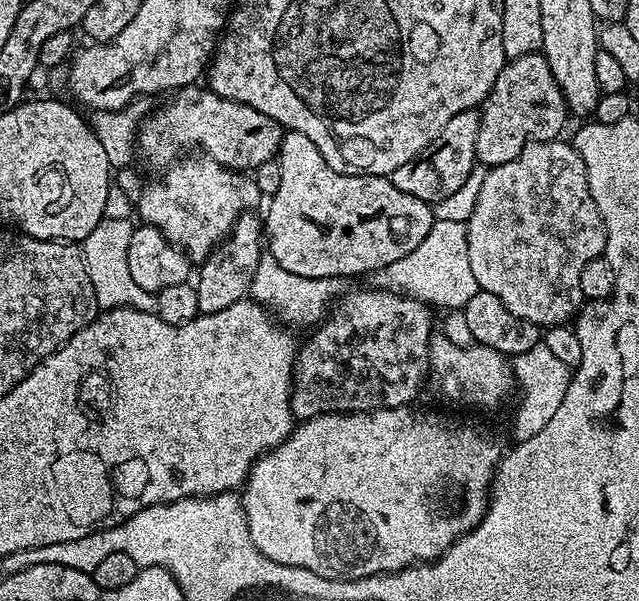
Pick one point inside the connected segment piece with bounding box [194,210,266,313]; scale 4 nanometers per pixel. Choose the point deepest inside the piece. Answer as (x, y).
(226, 276)

